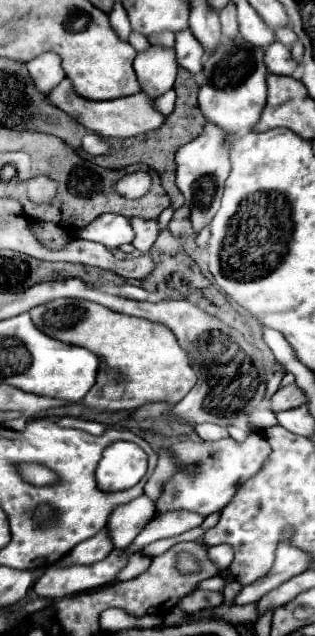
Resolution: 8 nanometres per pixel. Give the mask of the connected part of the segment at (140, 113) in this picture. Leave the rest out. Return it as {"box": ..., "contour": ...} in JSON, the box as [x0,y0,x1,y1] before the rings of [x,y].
{"box":[49,79,163,139],"contour":[[[63,79],[49,93],[49,101],[51,101],[51,105],[59,107],[69,117],[73,117],[73,121],[77,121],[85,129],[89,129],[105,139],[109,139],[109,137],[135,137],[141,133],[155,131],[163,123],[163,115],[153,109],[153,103],[145,97],[145,93],[137,93],[137,95],[129,95],[129,97],[121,97],[121,99],[111,99],[111,101],[87,101],[73,91],[73,87],[67,79]]]}

